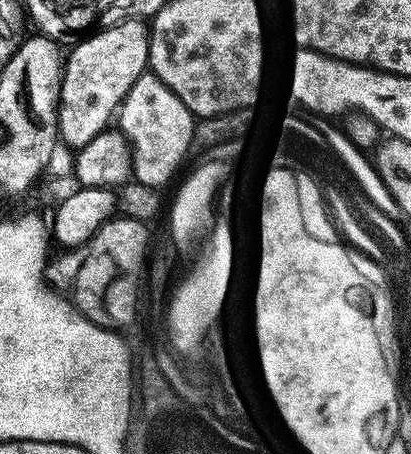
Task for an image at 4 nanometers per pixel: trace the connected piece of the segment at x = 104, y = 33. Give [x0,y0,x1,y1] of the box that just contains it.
[62,20,150,130]

